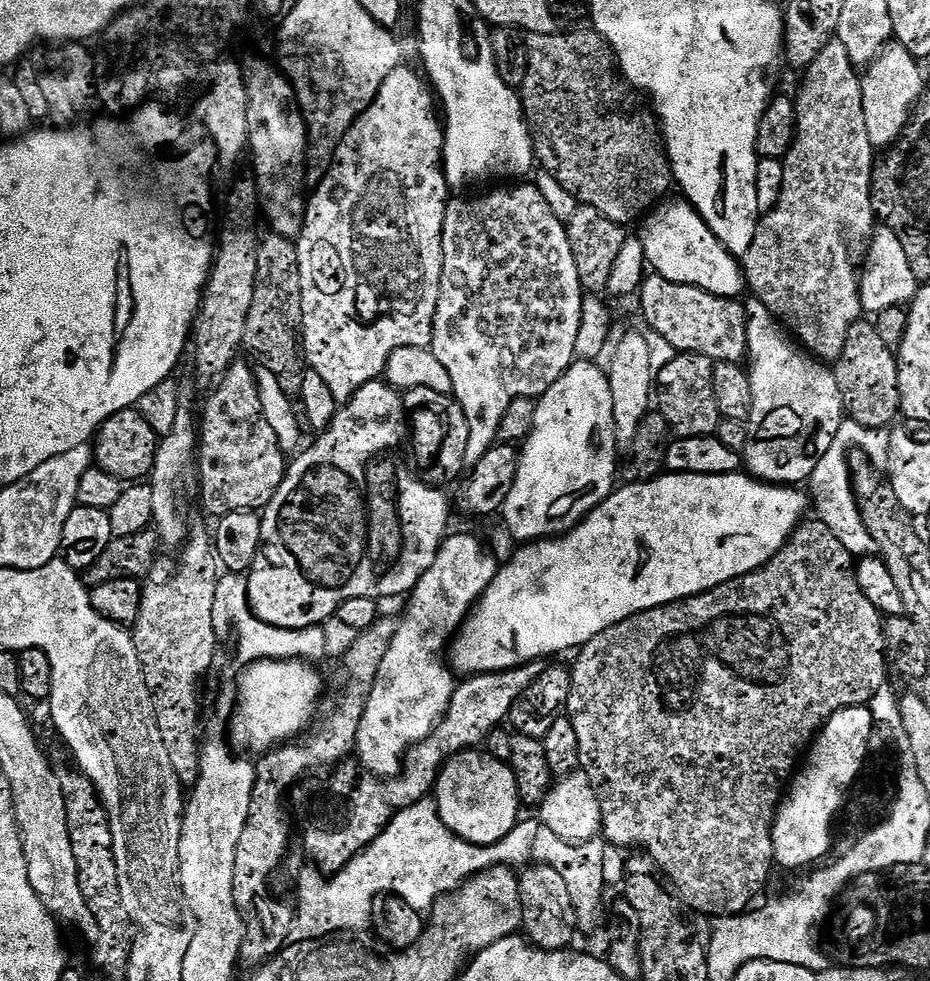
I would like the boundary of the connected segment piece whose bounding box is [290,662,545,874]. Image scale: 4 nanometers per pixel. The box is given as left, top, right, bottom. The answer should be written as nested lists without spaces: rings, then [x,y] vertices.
[[[540,662],[523,664],[517,668],[511,668],[505,672],[482,672],[479,676],[467,677],[457,687],[452,695],[452,701],[447,714],[440,719],[439,726],[431,732],[426,739],[418,742],[404,757],[404,766],[398,776],[391,777],[387,782],[383,779],[370,776],[363,771],[356,762],[341,762],[327,773],[325,780],[315,784],[312,778],[297,783],[290,793],[290,804],[296,807],[296,812],[301,816],[300,828],[304,831],[304,852],[312,856],[311,863],[319,868],[321,873],[335,874],[341,868],[348,865],[357,854],[374,838],[378,838],[380,829],[384,828],[404,808],[414,806],[420,800],[429,799],[436,787],[436,779],[440,776],[440,770],[451,756],[457,756],[460,752],[475,749],[496,727],[502,725],[508,719],[508,712],[514,706],[514,702],[544,673],[545,665]]]

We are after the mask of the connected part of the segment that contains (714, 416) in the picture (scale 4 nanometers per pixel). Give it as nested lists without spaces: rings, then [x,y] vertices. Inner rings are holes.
[[[693,352],[676,355],[664,370],[655,373],[654,400],[677,437],[717,435],[722,417],[714,394],[714,362],[710,358]]]

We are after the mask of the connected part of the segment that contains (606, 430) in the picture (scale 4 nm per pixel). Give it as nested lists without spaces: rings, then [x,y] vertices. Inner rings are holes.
[[[577,359],[536,400],[534,430],[523,441],[518,474],[502,509],[509,534],[520,540],[516,542],[563,536],[614,491],[618,448],[614,403],[608,373],[599,366]]]

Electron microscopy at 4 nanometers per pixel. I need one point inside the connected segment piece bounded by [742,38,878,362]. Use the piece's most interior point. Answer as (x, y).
(802, 265)

